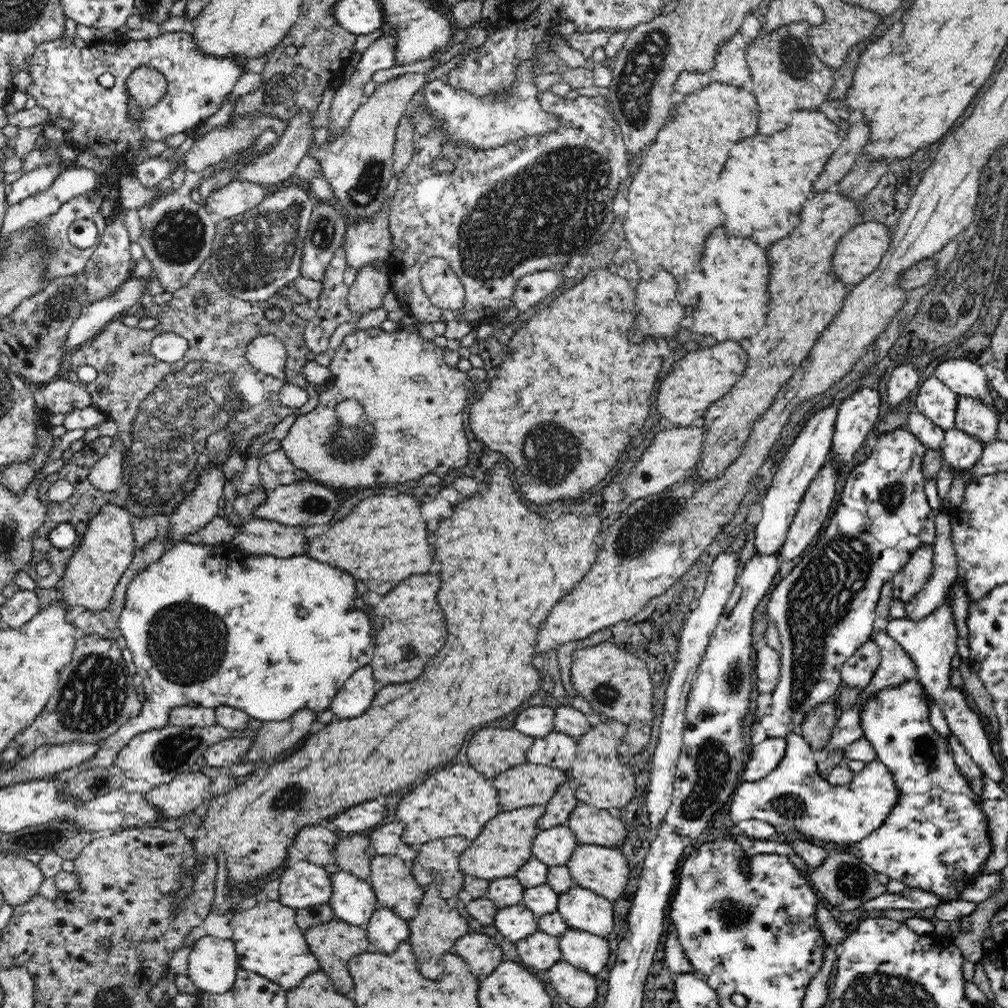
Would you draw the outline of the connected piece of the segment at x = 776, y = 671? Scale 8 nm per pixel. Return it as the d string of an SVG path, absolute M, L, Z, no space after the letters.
M764 640L755 644L755 651L754 673L758 691L772 693L780 680L780 653L771 649Z

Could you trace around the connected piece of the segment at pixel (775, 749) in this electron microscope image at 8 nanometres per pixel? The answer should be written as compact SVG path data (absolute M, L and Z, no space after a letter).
M767 738L756 744L749 755L741 782L758 781L773 772L781 764L782 756L787 750L787 740L784 738Z

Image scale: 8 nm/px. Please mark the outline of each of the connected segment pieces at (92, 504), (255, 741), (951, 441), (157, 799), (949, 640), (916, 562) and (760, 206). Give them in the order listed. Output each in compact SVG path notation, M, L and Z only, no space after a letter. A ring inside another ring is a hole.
M198 271L193 278L183 287L173 293L173 298L167 305L162 306L162 312L157 316L158 324L149 330L140 329L138 327L131 328L124 323L122 319L110 321L93 339L83 342L78 348L67 356L69 369L67 380L84 387L90 394L94 405L96 405L103 413L108 415L117 424L116 439L123 442L125 453L123 456L123 475L121 485L112 492L106 492L104 496L94 496L90 493L90 486L86 474L92 464L90 464L90 456L92 454L84 454L80 452L80 458L74 456L72 468L64 465L59 471L50 474L41 480L40 483L40 501L46 505L46 518L44 524L36 530L33 537L34 550L32 552L32 562L37 564L42 559L51 561L51 572L47 577L40 577L36 574L34 568L27 570L28 574L35 581L36 586L40 588L59 587L64 572L66 572L66 564L70 560L72 554L78 550L80 540L84 536L88 528L88 522L100 512L100 508L107 504L115 504L119 507L128 509L128 512L134 516L156 516L156 514L172 514L173 510L186 500L194 490L194 486L200 480L200 474L206 466L210 464L226 464L226 458L230 456L230 447L236 448L240 454L248 450L250 442L254 438L258 438L260 434L267 432L268 424L272 427L289 414L296 416L310 412L318 406L319 387L311 384L302 376L302 368L308 364L308 349L306 349L306 341L304 341L304 330L308 321L302 319L294 313L294 303L284 296L275 295L271 299L262 302L249 302L235 299L232 294L223 290L218 282L214 279L214 275L210 271ZM195 296L206 296L206 306L195 305ZM268 306L280 306L284 311L284 320L280 322L270 322L264 318L264 311ZM172 332L182 335L188 341L188 351L182 360L168 363L157 360L151 352L151 339L162 333ZM267 334L274 335L280 339L287 350L284 378L276 378L270 374L264 374L262 371L252 367L246 359L247 346L258 336ZM112 365L115 371L108 375L104 371L104 367ZM82 366L92 366L97 370L97 377L92 382L82 382L78 379L78 368ZM284 383L296 384L302 390L308 392L308 404L302 408L288 408L281 403L279 399L280 388ZM98 388L103 390L98 393ZM57 480L70 480L70 484L74 484L74 494L70 500L65 502L53 502L48 499L48 486L54 484ZM62 523L70 523L78 533L78 540L72 544L70 548L56 548L49 542L49 532L56 528L56 525Z
M304 708L287 720L262 722L258 734L252 738L250 750L244 754L240 764L270 762L274 756L294 746L304 736L309 736L318 716L317 712Z
M952 428L945 431L943 442L944 462L954 469L971 469L983 455L985 443L961 430Z
M198 771L176 775L166 784L147 787L144 797L158 809L158 822L145 822L144 826L158 826L164 820L182 822L182 815L209 802L211 784L210 776Z
M950 592L946 594L941 605L927 617L912 620L890 618L886 626L887 633L912 657L917 666L917 680L923 685L926 694L935 700L945 715L950 731L957 737L973 762L984 772L985 777L1004 786L1005 771L999 760L994 744L992 744L980 724L979 714L972 711L966 693L951 685L950 661L957 653L958 629L950 607Z
M928 544L920 545L910 555L904 568L891 579L896 599L906 603L926 587L934 568L933 556L933 546Z
M801 109L792 114L792 124L786 130L776 132L774 136L760 134L742 140L726 162L718 182L718 206L726 214L726 228L736 236L754 238L754 242L764 246L787 238L801 220L800 210L804 202L814 196L812 188L822 174L826 160L830 160L838 144L844 140L844 132L840 130L822 112Z

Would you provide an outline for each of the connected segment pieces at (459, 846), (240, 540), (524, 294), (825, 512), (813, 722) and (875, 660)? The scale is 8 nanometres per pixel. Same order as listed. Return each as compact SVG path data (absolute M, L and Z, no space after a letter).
M450 836L430 840L416 846L417 859L409 865L419 885L439 885L440 896L453 901L464 888L464 876L458 866L458 859L469 848L470 841L464 837Z
M256 517L244 522L241 529L236 528L232 543L249 555L306 555L308 541L304 529Z
M555 268L522 276L513 293L512 304L521 311L531 311L532 306L540 304L546 296L556 292L566 279Z
M829 459L826 464L822 466L820 472L818 472L818 476L810 482L806 494L802 496L802 502L800 502L800 506L798 506L798 512L796 512L796 516L794 516L793 524L790 526L788 534L786 534L784 546L780 548L778 556L780 556L782 560L794 560L794 558L798 558L798 556L801 557L802 552L808 549L808 546L813 544L823 532L830 518L830 508L833 508L832 500L834 500L834 494L836 494L836 477L839 469L840 466L835 466L833 460Z
M834 700L815 707L797 731L808 742L814 752L820 756L830 743L833 729L836 727L839 709Z
M870 639L858 648L852 656L849 656L842 665L840 672L842 683L840 686L858 688L861 692L876 672L880 661L880 647L876 645L876 641Z

